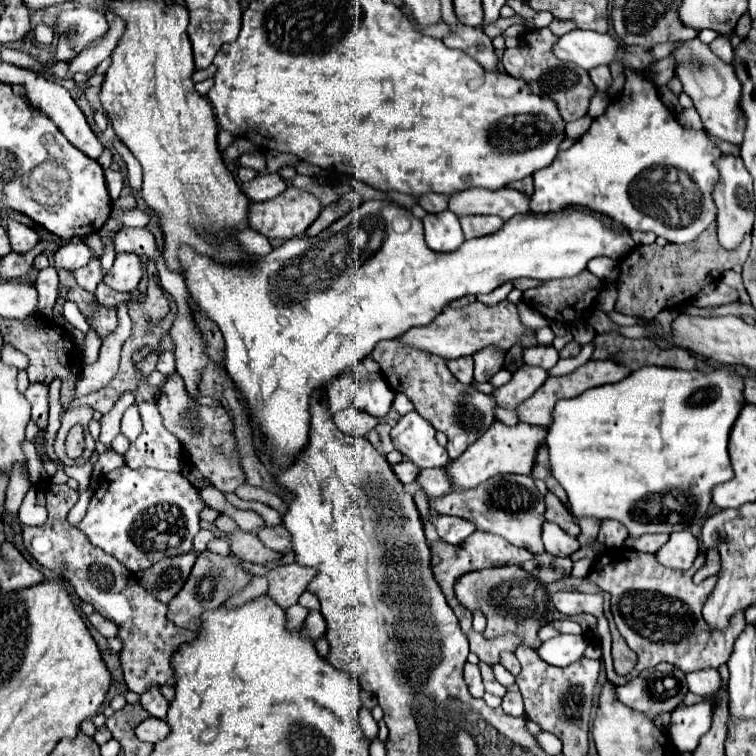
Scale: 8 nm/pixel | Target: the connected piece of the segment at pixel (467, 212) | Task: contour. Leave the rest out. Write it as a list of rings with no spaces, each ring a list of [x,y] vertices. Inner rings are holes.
[[[470,188],[450,194],[448,210],[454,212],[458,218],[496,214],[502,216],[504,220],[510,220],[516,214],[530,212],[530,200],[522,192],[516,192],[514,188],[500,188],[500,190]]]

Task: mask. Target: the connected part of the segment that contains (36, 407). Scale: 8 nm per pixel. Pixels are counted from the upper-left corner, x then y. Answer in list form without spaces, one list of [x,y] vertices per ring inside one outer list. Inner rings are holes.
[[[30,384],[24,392],[26,400],[32,404],[32,422],[44,430],[48,426],[48,386],[42,384]]]

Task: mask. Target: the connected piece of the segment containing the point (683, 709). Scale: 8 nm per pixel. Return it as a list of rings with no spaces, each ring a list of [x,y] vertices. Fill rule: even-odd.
[[[702,702],[694,706],[680,704],[672,710],[672,720],[668,734],[680,752],[692,752],[698,740],[710,730],[712,724],[712,702]]]

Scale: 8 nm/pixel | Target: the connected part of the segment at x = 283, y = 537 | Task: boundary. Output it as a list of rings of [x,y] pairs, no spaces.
[[[266,526],[258,532],[258,538],[268,546],[272,548],[274,552],[280,552],[280,554],[286,554],[286,552],[294,552],[292,548],[292,536],[290,532],[284,528],[284,526]]]

